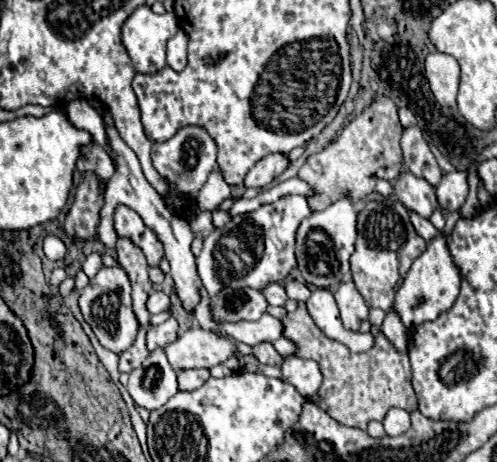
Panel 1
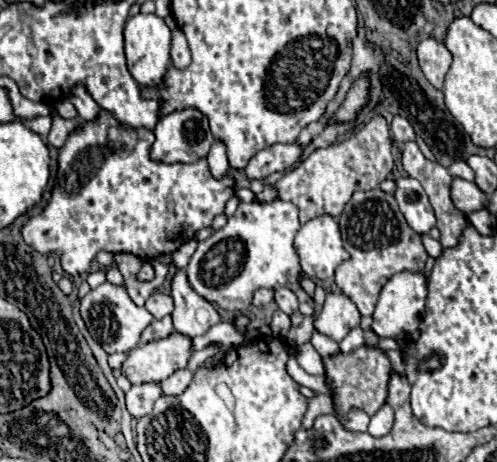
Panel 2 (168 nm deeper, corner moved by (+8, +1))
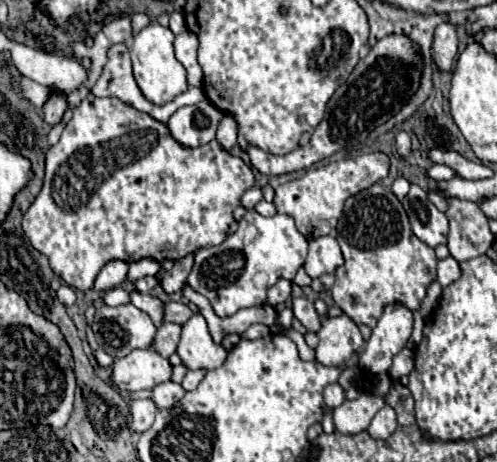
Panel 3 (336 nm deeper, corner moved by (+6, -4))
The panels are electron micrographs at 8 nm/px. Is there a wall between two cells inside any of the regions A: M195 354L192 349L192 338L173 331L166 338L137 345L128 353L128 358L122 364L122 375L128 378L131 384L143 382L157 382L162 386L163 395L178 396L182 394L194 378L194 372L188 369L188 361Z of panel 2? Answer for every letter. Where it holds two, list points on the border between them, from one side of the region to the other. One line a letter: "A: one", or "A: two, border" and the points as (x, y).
A: two, border (187, 367), (176, 369), (159, 383)

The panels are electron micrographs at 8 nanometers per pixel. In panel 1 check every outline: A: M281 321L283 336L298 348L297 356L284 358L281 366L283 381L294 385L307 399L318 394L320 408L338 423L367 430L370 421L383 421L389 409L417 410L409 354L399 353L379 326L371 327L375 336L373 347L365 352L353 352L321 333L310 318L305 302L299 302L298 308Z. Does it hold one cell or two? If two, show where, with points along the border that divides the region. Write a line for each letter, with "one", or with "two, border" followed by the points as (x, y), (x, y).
A: two, border (296, 356), (311, 358), (318, 363), (322, 382), (318, 387), (317, 393)

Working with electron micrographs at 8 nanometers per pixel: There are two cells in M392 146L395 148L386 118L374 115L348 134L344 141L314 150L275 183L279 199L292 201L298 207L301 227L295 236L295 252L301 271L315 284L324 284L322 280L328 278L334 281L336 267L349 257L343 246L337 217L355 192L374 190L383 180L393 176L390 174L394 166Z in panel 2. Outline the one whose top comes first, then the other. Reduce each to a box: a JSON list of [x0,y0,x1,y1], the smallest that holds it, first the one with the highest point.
[[275,115,395,224],[294,213,349,284]]

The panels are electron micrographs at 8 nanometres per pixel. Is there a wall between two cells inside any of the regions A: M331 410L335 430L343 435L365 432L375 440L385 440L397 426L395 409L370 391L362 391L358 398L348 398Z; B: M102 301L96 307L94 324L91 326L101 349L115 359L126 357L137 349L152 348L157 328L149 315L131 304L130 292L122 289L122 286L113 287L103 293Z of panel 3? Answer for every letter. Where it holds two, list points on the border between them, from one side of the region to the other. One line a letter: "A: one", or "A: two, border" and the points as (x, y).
A: two, border (386, 404), (371, 419), (366, 432)
B: two, border (130, 303), (127, 302), (118, 306), (102, 304)

